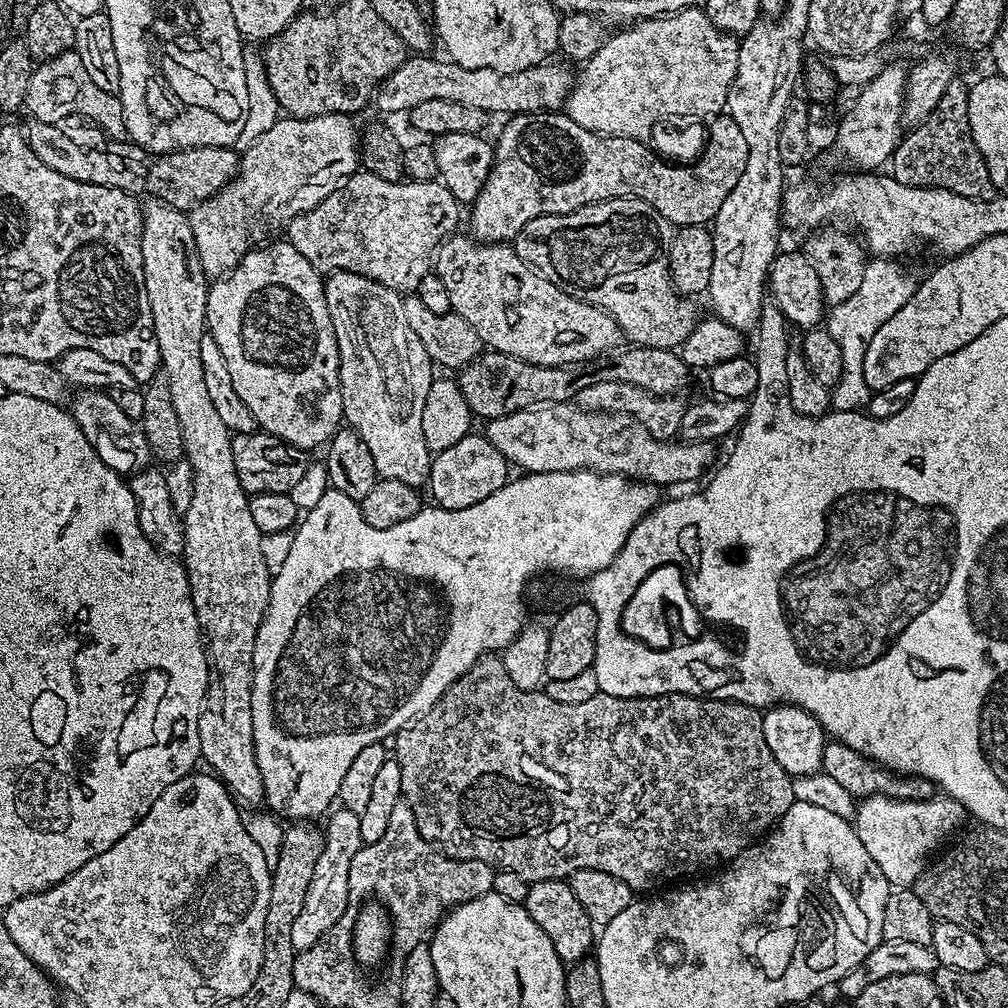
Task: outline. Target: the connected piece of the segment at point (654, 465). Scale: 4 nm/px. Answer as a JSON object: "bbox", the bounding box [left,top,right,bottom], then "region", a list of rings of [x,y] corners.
{"bbox":[486,402,717,486],"region":[[[575,402],[535,404],[532,408],[523,408],[514,414],[487,421],[486,427],[488,441],[508,459],[509,465],[516,467],[517,464],[524,468],[520,470],[525,473],[581,470],[609,472],[615,476],[643,478],[653,485],[661,486],[660,484],[688,484],[691,480],[698,479],[704,471],[707,473],[717,463],[717,445],[711,440],[684,440],[680,444],[675,444],[677,441],[672,438],[658,440],[649,428],[642,426],[637,416],[625,412],[586,412]]]}

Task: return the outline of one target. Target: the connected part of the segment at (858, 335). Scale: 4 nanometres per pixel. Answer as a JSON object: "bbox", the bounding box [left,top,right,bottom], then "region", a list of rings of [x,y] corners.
{"bbox":[826,258,914,382],"region":[[[888,258],[869,259],[866,266],[866,274],[862,274],[862,286],[858,291],[850,294],[850,298],[844,304],[837,304],[827,313],[826,327],[829,334],[838,342],[838,348],[842,350],[842,364],[844,380],[850,382],[856,376],[861,375],[864,367],[865,342],[878,330],[886,318],[890,318],[912,296],[914,279],[908,272],[902,269]]]}

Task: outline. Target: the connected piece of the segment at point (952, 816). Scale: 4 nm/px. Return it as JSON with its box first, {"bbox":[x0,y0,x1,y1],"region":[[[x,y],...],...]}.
{"bbox":[854,794,969,888],"region":[[[888,794],[868,796],[859,801],[854,827],[858,838],[862,838],[862,846],[866,846],[866,854],[878,862],[889,885],[892,888],[907,888],[924,872],[930,860],[928,855],[955,828],[965,827],[964,820],[969,819],[969,814],[962,802],[943,794],[936,794],[933,800],[891,800],[884,795]]]}

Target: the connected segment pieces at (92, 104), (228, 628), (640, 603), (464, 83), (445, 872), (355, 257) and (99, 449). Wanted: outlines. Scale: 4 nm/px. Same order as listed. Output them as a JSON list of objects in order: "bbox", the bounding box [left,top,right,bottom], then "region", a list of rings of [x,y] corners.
[{"bbox":[24,50,128,138],"region":[[[74,50],[51,56],[33,67],[24,103],[31,119],[42,124],[57,123],[56,112],[77,112],[80,115],[77,117],[103,130],[105,136],[124,138],[128,134],[119,95],[94,86],[90,74],[86,74],[86,66],[82,66],[82,58]]]},{"bbox":[142,198,274,810],"region":[[[148,198],[143,201],[142,211],[144,214],[144,229],[142,230],[142,262],[144,263],[144,281],[146,282],[146,294],[150,298],[150,314],[154,314],[154,330],[158,338],[158,350],[160,351],[160,362],[162,371],[166,374],[168,385],[170,386],[170,398],[174,401],[174,410],[178,413],[178,422],[182,422],[182,442],[184,443],[184,456],[188,464],[194,470],[194,496],[190,498],[190,510],[182,514],[184,525],[184,551],[182,553],[182,563],[184,570],[188,574],[188,585],[190,594],[194,602],[194,610],[198,618],[200,635],[204,642],[204,647],[208,653],[208,667],[210,675],[208,678],[208,693],[204,696],[204,709],[198,718],[198,742],[200,743],[200,754],[203,763],[208,763],[207,767],[215,775],[220,777],[229,792],[232,793],[233,800],[237,805],[243,806],[248,810],[256,810],[264,804],[264,786],[262,784],[262,770],[258,770],[258,758],[254,754],[254,722],[252,721],[252,711],[250,710],[250,694],[252,693],[252,671],[254,670],[254,640],[258,638],[258,628],[262,626],[262,618],[266,614],[266,606],[270,602],[270,590],[272,589],[272,577],[274,573],[266,566],[266,558],[262,558],[262,538],[264,533],[258,530],[258,525],[254,523],[254,517],[250,515],[249,493],[245,492],[243,486],[238,482],[238,470],[234,470],[234,454],[232,453],[233,433],[229,432],[226,422],[218,418],[218,413],[214,410],[214,402],[210,398],[210,393],[206,391],[206,377],[202,371],[202,338],[206,334],[208,315],[206,306],[208,305],[208,289],[210,287],[209,277],[204,275],[202,262],[198,258],[198,246],[194,242],[194,230],[190,226],[187,215],[181,209],[170,206],[166,202],[155,198]]]},{"bbox":[620,564,704,651],"region":[[[667,564],[650,574],[646,574],[646,578],[635,590],[630,602],[626,604],[626,609],[623,610],[622,622],[620,623],[621,633],[625,637],[630,636],[628,638],[633,641],[638,640],[646,644],[650,650],[663,651],[662,648],[668,647],[672,640],[672,628],[668,618],[668,612],[671,609],[677,610],[676,616],[681,630],[686,635],[692,636],[688,638],[696,638],[701,626],[704,626],[704,620],[684,583],[684,573],[675,564]]]},{"bbox":[374,54,574,118],"region":[[[412,54],[405,58],[402,66],[398,66],[394,74],[380,83],[374,104],[384,112],[408,114],[414,106],[418,106],[418,102],[442,98],[442,102],[459,102],[461,106],[475,106],[477,110],[489,114],[501,112],[504,118],[511,118],[563,109],[568,95],[572,93],[574,72],[567,68],[567,63],[545,62],[518,70],[514,74],[506,74],[489,68],[467,68],[452,63],[451,59],[435,60],[434,57],[432,54]]]},{"bbox":[348,806,494,962],"region":[[[394,806],[386,834],[377,842],[363,845],[354,862],[350,862],[348,888],[349,909],[359,909],[370,899],[381,902],[389,913],[390,952],[403,962],[438,925],[453,906],[465,900],[482,898],[492,891],[494,869],[486,862],[454,860],[434,844],[426,842],[414,822],[410,806]]]},{"bbox":[290,170,462,294],"region":[[[357,170],[349,180],[344,181],[344,184],[338,190],[334,190],[334,194],[330,194],[322,202],[318,202],[318,206],[314,206],[314,210],[302,213],[298,218],[294,218],[290,225],[290,243],[294,246],[294,250],[298,250],[298,254],[302,254],[302,258],[306,258],[306,262],[310,262],[315,266],[317,272],[321,274],[331,274],[338,272],[353,272],[354,274],[362,274],[366,278],[370,278],[374,282],[382,282],[382,286],[392,288],[395,292],[401,294],[415,293],[418,282],[424,276],[429,275],[430,269],[434,264],[434,257],[437,248],[457,231],[456,228],[460,224],[460,211],[462,205],[459,200],[454,198],[454,194],[450,194],[448,187],[439,179],[434,180],[409,180],[405,179],[399,184],[394,182],[386,182],[382,178],[378,178],[372,172]]]},{"bbox":[70,391,153,477],"region":[[[77,391],[71,401],[70,411],[78,422],[82,434],[86,434],[90,446],[94,446],[98,458],[103,464],[110,466],[110,470],[119,472],[121,477],[131,477],[137,470],[147,469],[151,465],[148,463],[153,463],[152,451],[139,423],[131,420],[122,410],[122,406],[118,406],[116,399],[107,391]]]}]

